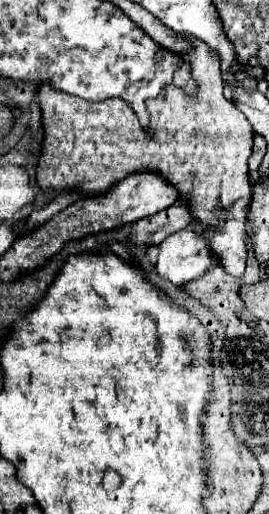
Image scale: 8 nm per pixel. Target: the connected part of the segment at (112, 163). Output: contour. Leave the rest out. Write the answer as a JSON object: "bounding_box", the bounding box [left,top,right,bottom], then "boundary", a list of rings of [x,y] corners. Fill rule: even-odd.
{"bounding_box":[37,37,253,277],"boundary":[[[187,37],[195,43],[195,47],[185,53],[191,63],[191,71],[195,81],[199,83],[199,93],[187,95],[181,89],[163,89],[163,93],[155,101],[147,101],[147,111],[151,117],[151,129],[143,129],[139,119],[125,101],[111,99],[103,103],[83,101],[81,97],[59,93],[49,85],[39,85],[39,107],[41,107],[41,123],[43,123],[43,157],[39,157],[37,167],[37,185],[41,189],[59,189],[59,191],[77,191],[79,197],[93,197],[107,193],[113,185],[123,181],[125,177],[141,171],[159,173],[169,185],[173,185],[179,193],[177,201],[187,203],[191,219],[201,221],[211,231],[207,231],[209,251],[215,261],[221,263],[225,273],[233,277],[243,277],[245,261],[247,261],[247,245],[245,245],[245,221],[251,205],[251,181],[247,161],[251,157],[253,147],[253,129],[247,117],[235,109],[233,101],[223,97],[225,81],[221,75],[217,53],[203,45],[203,41],[195,37]]]}

